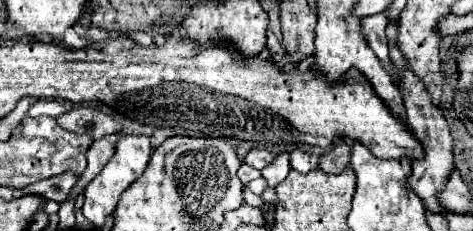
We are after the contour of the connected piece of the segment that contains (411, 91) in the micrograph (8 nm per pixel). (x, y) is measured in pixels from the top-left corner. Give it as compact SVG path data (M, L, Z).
M389 23L387 25L387 37L389 37L389 49L391 49L391 61L401 69L401 93L403 93L403 101L405 101L405 109L407 109L407 125L413 131L415 139L423 145L425 157L413 161L413 173L409 177L409 185L411 189L423 199L425 207L435 211L441 209L441 203L437 201L437 193L445 187L445 181L449 177L449 169L455 167L453 163L453 139L449 133L449 125L447 119L443 117L443 111L439 107L435 107L433 103L429 103L429 93L425 93L425 85L421 85L419 77L409 73L409 67L405 65L405 57L401 57L401 51L397 49L397 23Z

